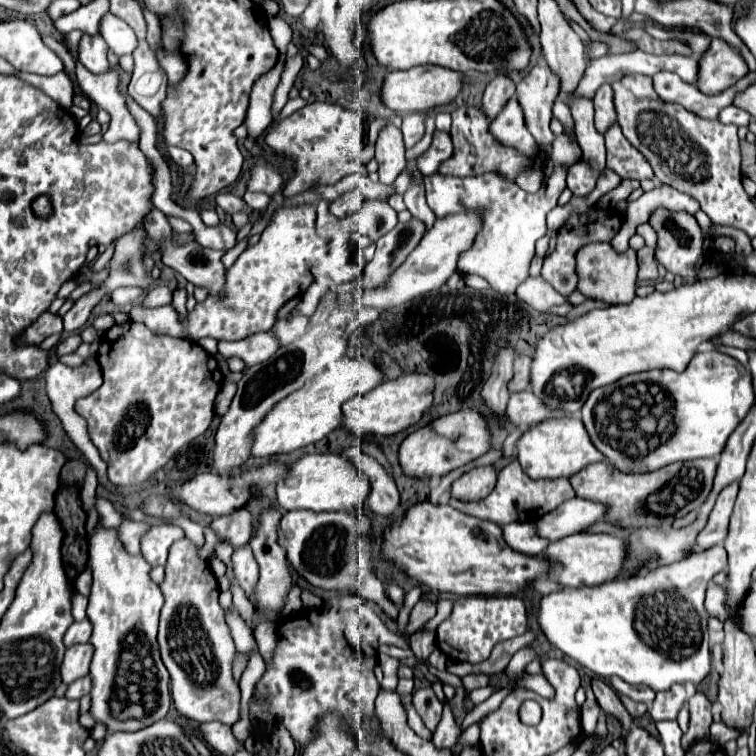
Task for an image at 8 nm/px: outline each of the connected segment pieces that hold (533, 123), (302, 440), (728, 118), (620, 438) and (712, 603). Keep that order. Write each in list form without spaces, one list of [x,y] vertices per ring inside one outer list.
[[[543,57],[517,85],[517,101],[523,109],[525,127],[535,137],[537,145],[551,143],[555,137],[549,129],[551,107],[559,93],[559,79],[549,71]]]
[[[345,355],[337,363],[329,365],[323,373],[315,375],[307,381],[299,391],[287,395],[287,399],[279,401],[271,413],[263,419],[263,423],[255,429],[255,443],[251,455],[255,457],[269,457],[279,453],[291,453],[305,445],[317,443],[327,437],[331,431],[343,425],[343,403],[353,399],[355,395],[363,395],[373,391],[385,379],[385,373],[369,359],[355,359]]]
[[[731,105],[731,107],[725,107],[725,109],[719,113],[719,121],[721,121],[721,123],[733,123],[733,125],[735,125],[735,123],[747,125],[747,123],[751,123],[751,115],[747,115],[747,111]]]
[[[703,349],[699,351],[689,367],[683,373],[671,371],[671,369],[659,369],[659,371],[649,371],[649,373],[635,373],[627,375],[619,381],[619,385],[629,385],[629,383],[657,383],[661,389],[665,389],[671,397],[671,409],[669,415],[673,417],[675,431],[665,439],[663,443],[657,443],[647,451],[643,447],[643,431],[639,429],[639,415],[635,417],[637,421],[593,421],[587,423],[587,429],[593,445],[607,457],[611,465],[615,465],[623,473],[647,473],[661,469],[665,465],[671,465],[675,461],[691,461],[699,457],[719,457],[729,435],[735,431],[735,427],[745,419],[747,411],[755,405],[755,391],[751,383],[751,373],[733,357],[719,353],[715,349]]]
[[[711,583],[709,589],[707,589],[705,607],[707,607],[707,611],[711,615],[719,617],[721,621],[725,621],[725,617],[727,617],[727,609],[725,609],[725,601],[723,599],[725,599],[725,587],[719,587],[719,585]]]

